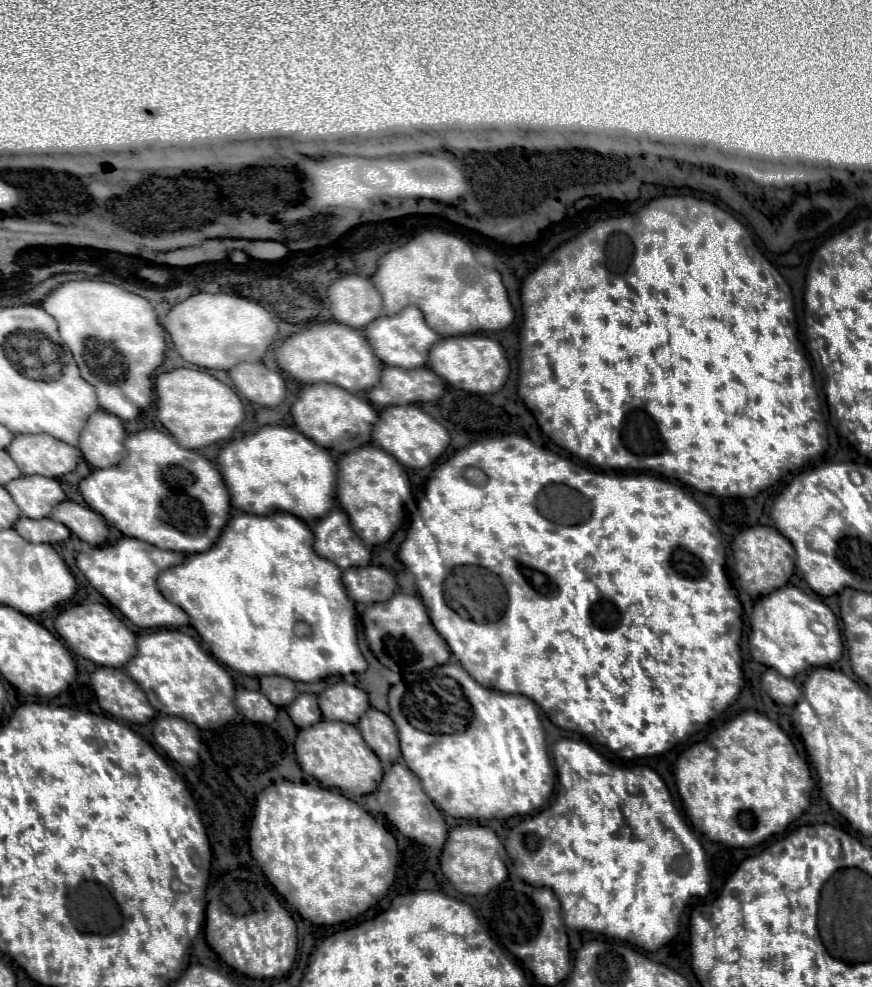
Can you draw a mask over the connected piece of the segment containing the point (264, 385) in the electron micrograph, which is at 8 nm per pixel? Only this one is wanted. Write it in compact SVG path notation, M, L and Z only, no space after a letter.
M238 363L230 369L230 379L242 397L264 407L276 407L286 397L282 375L268 369L264 363Z

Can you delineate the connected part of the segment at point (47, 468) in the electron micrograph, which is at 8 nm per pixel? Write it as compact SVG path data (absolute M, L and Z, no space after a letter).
M46 433L16 435L6 449L24 475L62 477L76 469L82 457L78 447L66 445Z

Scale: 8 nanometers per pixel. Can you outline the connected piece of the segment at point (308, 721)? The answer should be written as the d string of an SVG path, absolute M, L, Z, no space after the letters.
M300 693L294 703L288 707L288 715L294 721L296 727L306 727L322 719L322 713L318 709L318 697L312 693Z

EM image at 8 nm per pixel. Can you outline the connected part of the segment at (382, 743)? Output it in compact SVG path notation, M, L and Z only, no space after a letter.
M370 707L362 715L362 719L358 723L358 729L360 729L364 741L370 745L370 749L374 749L374 753L378 757L382 757L380 761L384 765L392 765L394 761L400 761L396 725L386 713Z

